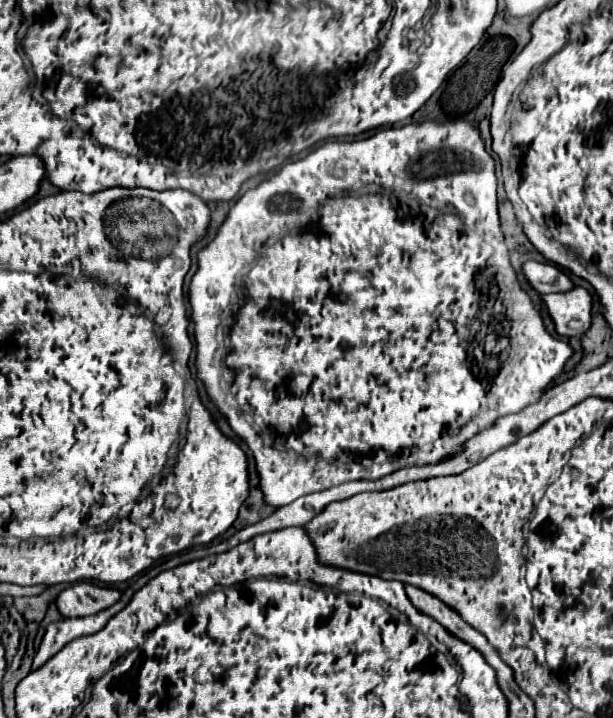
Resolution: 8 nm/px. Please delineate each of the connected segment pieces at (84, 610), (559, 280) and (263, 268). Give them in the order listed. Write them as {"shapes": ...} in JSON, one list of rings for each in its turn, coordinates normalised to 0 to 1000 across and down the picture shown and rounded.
{"shapes":[[[[122,812],[103,820],[90,837],[103,859],[145,859],[162,851],[171,851],[191,840],[197,826],[191,820],[162,818],[155,812]]],[[[856,364],[850,377],[863,397],[876,408],[915,408],[935,403],[931,389],[902,366],[879,366],[879,364]]],[[[706,169],[670,171],[648,182],[615,182],[592,196],[527,199],[498,221],[468,227],[449,247],[406,263],[377,288],[354,330],[325,350],[325,377],[312,389],[308,422],[315,433],[321,522],[334,531],[341,553],[374,584],[380,600],[409,625],[432,701],[445,706],[462,706],[494,689],[573,670],[573,659],[579,664],[586,650],[592,650],[586,667],[618,667],[644,653],[693,648],[690,642],[710,645],[732,636],[732,631],[746,631],[759,611],[808,584],[876,558],[889,539],[918,519],[918,508],[935,492],[925,478],[892,464],[879,430],[847,400],[817,327],[808,227],[791,210],[781,182],[765,169],[723,174]]]]}

